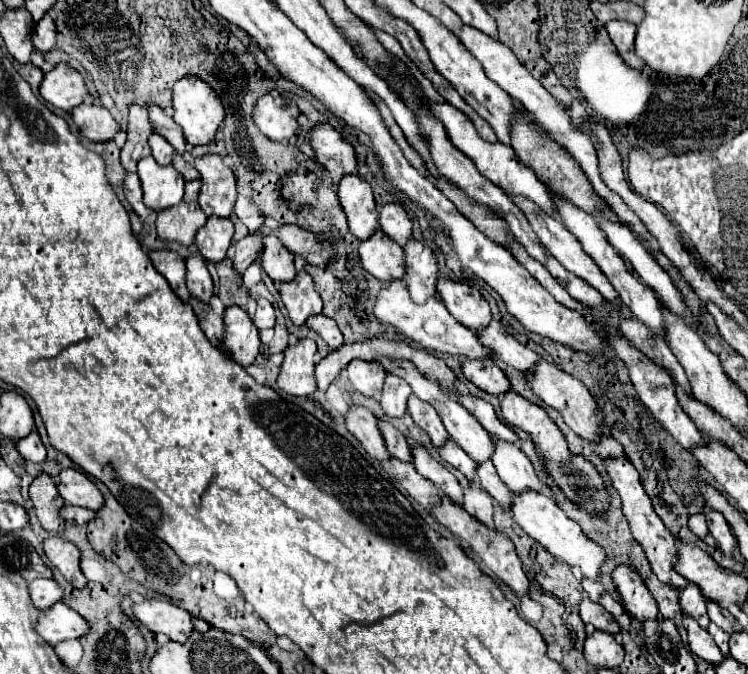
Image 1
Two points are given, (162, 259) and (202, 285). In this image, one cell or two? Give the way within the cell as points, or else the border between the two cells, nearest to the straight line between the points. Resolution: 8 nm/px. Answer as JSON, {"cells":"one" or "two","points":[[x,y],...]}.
{"cells":"two","points":[[185,259],[186,286],[188,287],[188,290],[190,291],[191,295]]}

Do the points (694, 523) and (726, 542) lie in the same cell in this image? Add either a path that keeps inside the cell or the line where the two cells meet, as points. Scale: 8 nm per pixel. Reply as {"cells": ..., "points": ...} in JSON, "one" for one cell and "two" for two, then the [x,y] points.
{"cells":"two","points":[[702,513],[706,517],[708,530],[710,531],[710,534],[712,534],[712,536],[716,539],[717,546]]}

